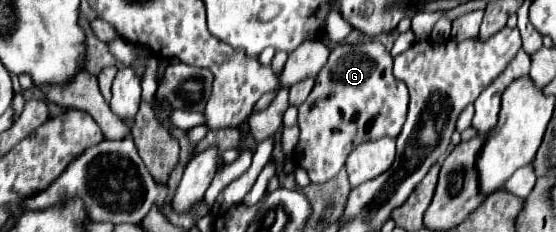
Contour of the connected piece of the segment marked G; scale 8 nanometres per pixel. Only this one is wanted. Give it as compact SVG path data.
M380 42L338 44L320 70L314 90L298 108L300 140L294 150L296 164L308 170L314 184L334 178L348 154L362 142L384 136L396 138L408 112L408 88L392 76L392 56Z

